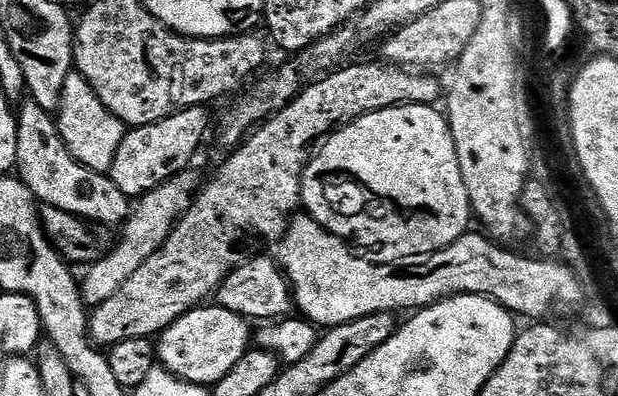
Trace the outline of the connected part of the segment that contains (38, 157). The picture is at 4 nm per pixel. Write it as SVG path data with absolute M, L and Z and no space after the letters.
M31 99L16 110L17 119L17 163L16 176L29 188L42 206L59 207L71 215L81 217L94 226L124 226L131 212L131 199L115 187L115 183L104 173L96 173L79 163L67 151L63 139L57 133L57 122L50 110L39 107Z

